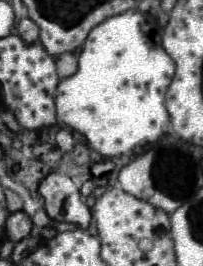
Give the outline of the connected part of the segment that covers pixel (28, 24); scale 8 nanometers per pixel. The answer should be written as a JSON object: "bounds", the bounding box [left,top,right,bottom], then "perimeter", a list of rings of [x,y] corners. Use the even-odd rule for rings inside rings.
{"bounds":[17,18,39,42],"perimeter":[[[23,18],[19,24],[17,24],[17,32],[21,34],[21,38],[25,42],[37,42],[39,40],[39,26],[35,26],[35,22],[31,22],[31,18]]]}

